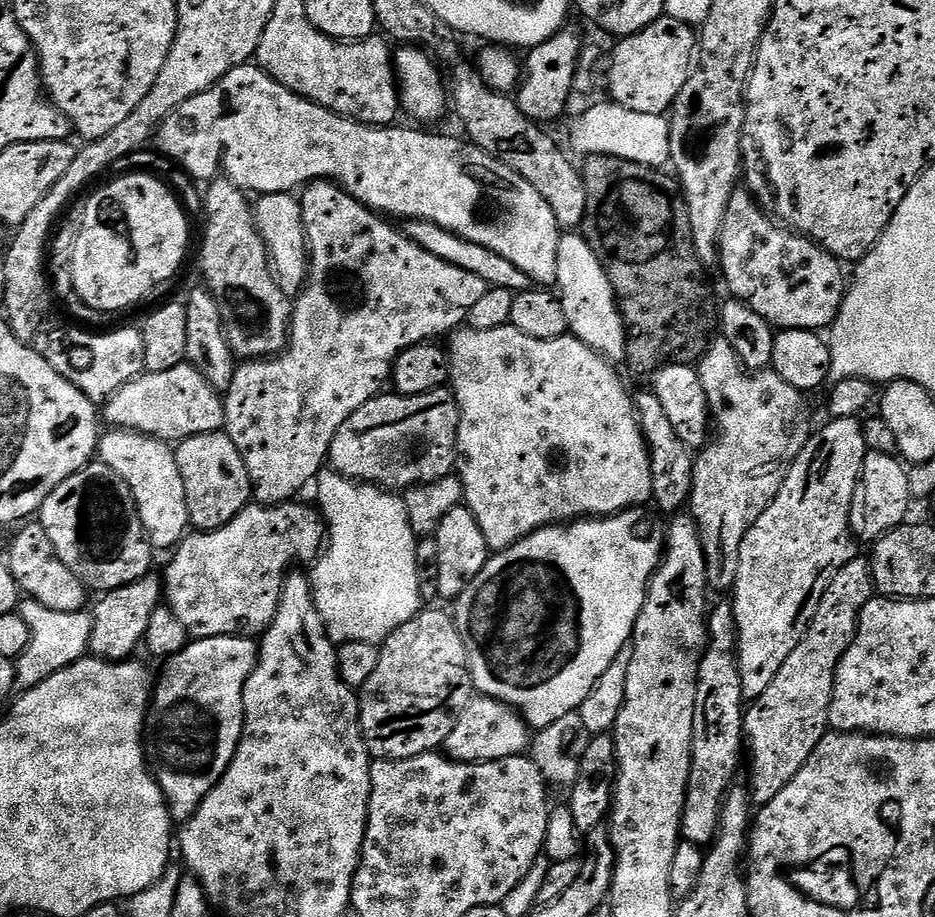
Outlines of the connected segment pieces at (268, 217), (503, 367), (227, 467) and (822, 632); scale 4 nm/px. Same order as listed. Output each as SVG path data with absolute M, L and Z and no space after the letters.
M290 192L263 194L257 200L260 201L254 204L256 229L260 231L260 237L268 248L276 281L288 297L295 297L305 287L310 276L310 245L308 235L304 232L304 214L300 210L300 201Z
M461 326L451 333L446 351L450 365L450 391L456 396L460 407L460 425L456 443L456 468L464 487L464 504L474 514L478 530L486 537L489 549L493 553L514 546L530 533L539 528L548 528L551 524L563 524L581 518L603 518L615 516L628 508L639 508L652 500L652 475L648 443L644 441L644 432L640 428L640 418L636 414L633 393L628 393L626 385L620 381L613 365L603 356L586 346L575 336L559 336L557 340L539 340L522 334L522 330L511 326L494 330L477 330L471 326Z
M221 430L210 434L198 434L179 441L174 448L178 470L182 474L182 486L186 486L186 506L188 507L188 523L197 532L213 532L238 518L243 508L252 500L252 483L246 470L246 462L242 462L242 454L238 454L238 446L230 442L228 433Z
M863 558L846 562L846 566L834 574L830 586L826 586L826 594L822 594L822 602L802 642L794 646L794 654L786 658L774 682L770 682L770 687L757 700L751 701L745 711L746 760L752 763L746 787L753 805L763 806L778 798L794 774L806 766L818 742L828 735L836 671L848 645L854 642L860 611L873 599L871 563Z

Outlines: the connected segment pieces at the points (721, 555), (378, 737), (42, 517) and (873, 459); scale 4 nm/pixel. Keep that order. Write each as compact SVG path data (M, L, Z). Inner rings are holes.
M717 335L698 361L702 388L706 390L708 410L718 431L709 439L695 457L694 482L690 514L700 529L700 541L706 554L708 587L713 593L731 593L738 578L738 554L742 550L742 538L762 518L762 510L774 502L790 466L802 454L806 442L812 436L814 423L808 413L809 397L798 391L786 378L771 370L749 371L745 368L734 347L724 335Z
M436 608L422 610L391 632L379 649L378 667L358 692L360 729L369 757L401 760L437 751L474 695L466 646L455 619Z
M89 462L85 468L66 478L66 482L57 486L40 507L38 522L46 530L56 551L56 557L66 566L70 566L72 573L84 583L85 589L93 593L96 591L96 594L103 594L110 590L118 590L130 582L138 582L138 578L153 571L154 549L142 526L134 494L130 494L130 486L126 486L126 482L122 482L119 474L108 464Z
M869 452L860 471L858 495L852 504L853 536L860 542L879 540L909 519L908 507L912 503L914 497L908 481L908 468L896 456Z

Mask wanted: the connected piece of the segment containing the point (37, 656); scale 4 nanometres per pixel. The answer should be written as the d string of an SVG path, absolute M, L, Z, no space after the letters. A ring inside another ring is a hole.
M31 598L21 599L18 611L26 622L26 626L30 626L30 642L26 650L15 659L17 689L27 690L38 686L46 682L50 674L58 674L58 670L83 660L89 655L88 647L92 629L91 611L50 610L50 606L42 606Z

